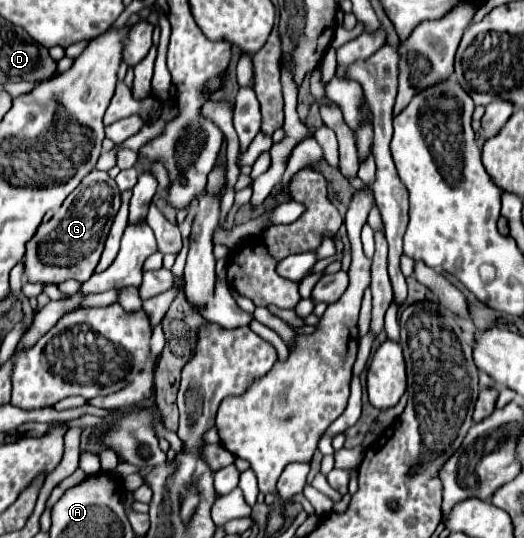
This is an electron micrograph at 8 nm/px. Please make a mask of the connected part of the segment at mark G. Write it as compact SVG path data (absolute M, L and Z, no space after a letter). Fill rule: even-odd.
M92 170L88 176L84 176L82 182L68 194L64 204L54 212L54 216L48 222L42 222L26 244L24 280L62 284L64 280L74 278L86 282L94 274L118 208L120 190L106 172Z

